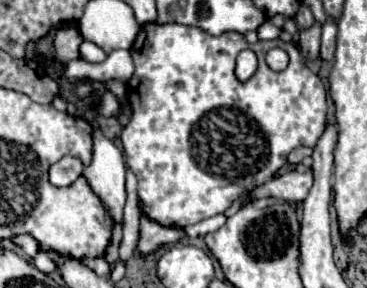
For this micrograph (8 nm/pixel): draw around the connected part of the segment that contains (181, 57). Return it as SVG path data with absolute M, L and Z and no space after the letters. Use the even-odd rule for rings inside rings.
M148 23L140 29L130 53L136 65L126 85L132 119L120 139L126 165L138 179L142 213L160 225L186 227L224 213L238 195L270 181L286 165L286 157L292 149L300 145L314 147L326 129L326 89L320 77L306 67L298 47L292 43L274 39L250 45L240 33L214 37L202 29L178 23ZM272 47L280 47L290 55L290 63L284 71L276 73L266 65L266 51ZM242 49L252 49L258 57L256 73L244 83L234 73L236 55Z

